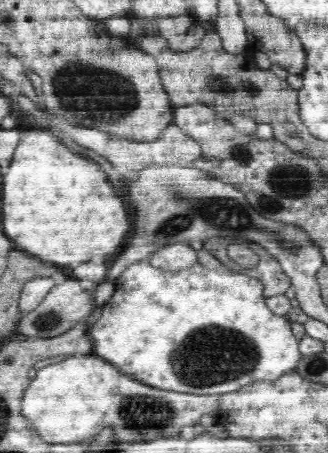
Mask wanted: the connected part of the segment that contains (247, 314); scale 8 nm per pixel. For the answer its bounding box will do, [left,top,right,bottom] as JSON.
[91,259,301,395]

